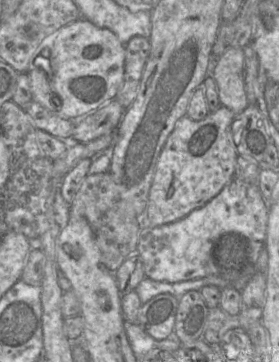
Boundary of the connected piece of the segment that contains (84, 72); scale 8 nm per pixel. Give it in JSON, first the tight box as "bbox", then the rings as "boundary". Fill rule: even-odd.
{"bbox":[27,18,125,121],"boundary":[[[79,18],[60,28],[46,37],[34,53],[33,65],[37,56],[44,48],[50,49],[50,66],[53,77],[49,78],[44,70],[31,69],[27,72],[32,93],[32,101],[38,102],[44,108],[58,116],[77,121],[80,117],[94,111],[107,101],[114,99],[124,80],[125,45],[107,28],[100,28],[85,18]]]}

